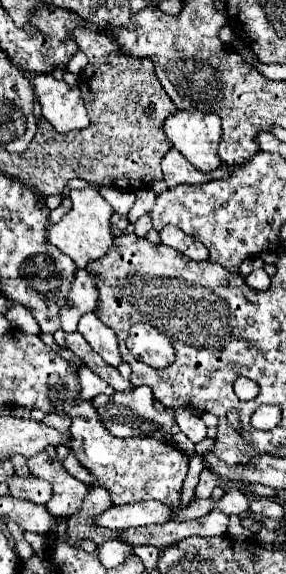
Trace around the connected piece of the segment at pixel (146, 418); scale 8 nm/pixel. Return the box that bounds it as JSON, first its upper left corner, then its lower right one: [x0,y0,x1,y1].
[92,385,174,441]

